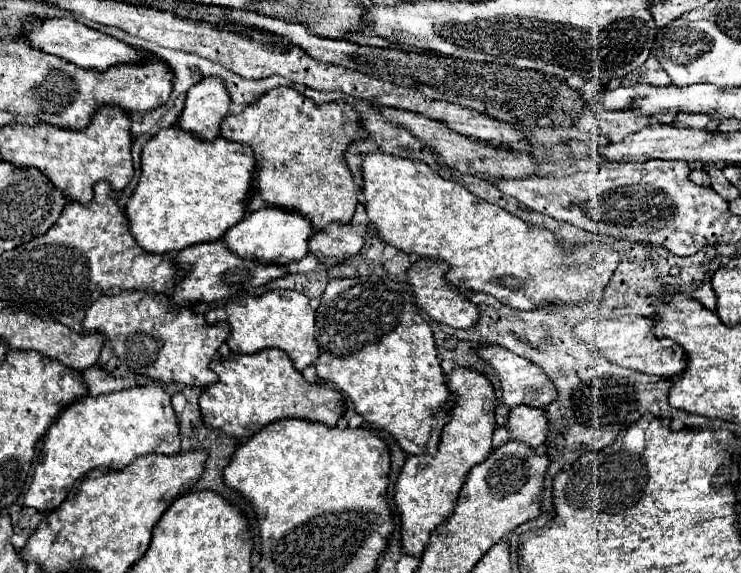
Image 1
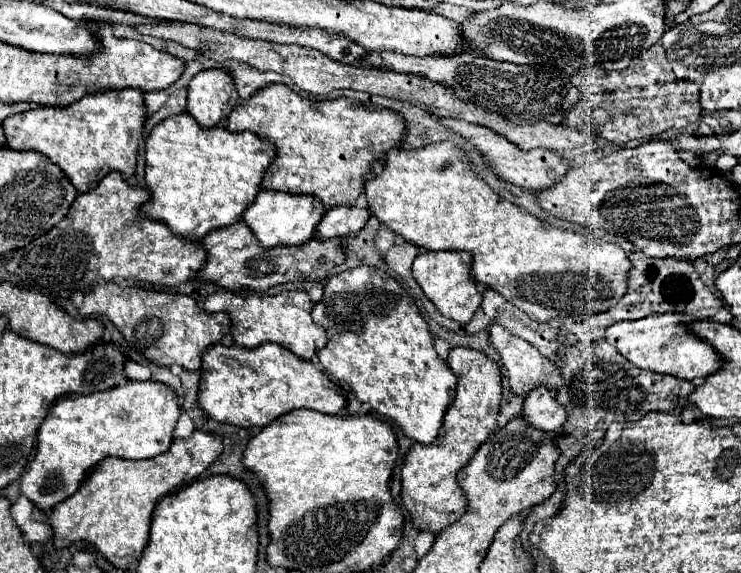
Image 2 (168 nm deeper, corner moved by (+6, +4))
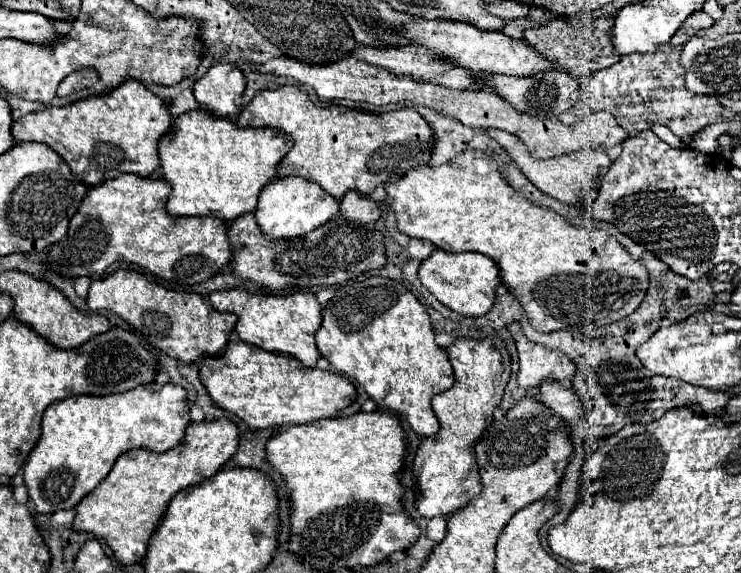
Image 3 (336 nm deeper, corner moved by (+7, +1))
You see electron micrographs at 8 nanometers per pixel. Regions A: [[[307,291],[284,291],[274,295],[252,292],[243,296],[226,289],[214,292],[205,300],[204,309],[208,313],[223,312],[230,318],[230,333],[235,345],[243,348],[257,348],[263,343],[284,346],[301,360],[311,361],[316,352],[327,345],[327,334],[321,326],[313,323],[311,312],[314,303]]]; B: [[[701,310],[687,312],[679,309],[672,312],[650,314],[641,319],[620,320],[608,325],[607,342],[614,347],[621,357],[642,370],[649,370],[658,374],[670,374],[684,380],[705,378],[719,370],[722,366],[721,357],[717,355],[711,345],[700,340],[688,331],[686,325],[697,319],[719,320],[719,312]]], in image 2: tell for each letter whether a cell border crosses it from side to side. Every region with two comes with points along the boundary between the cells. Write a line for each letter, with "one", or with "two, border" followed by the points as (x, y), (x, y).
A: one
B: one

